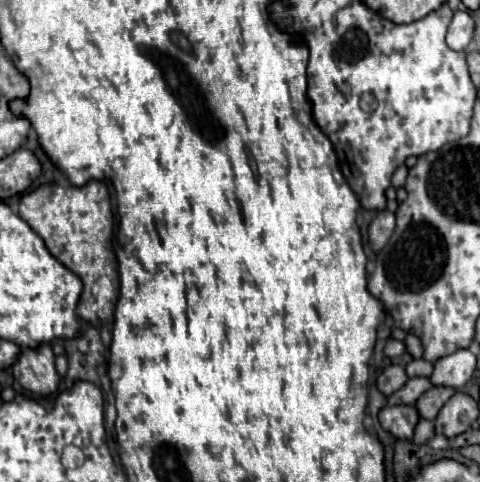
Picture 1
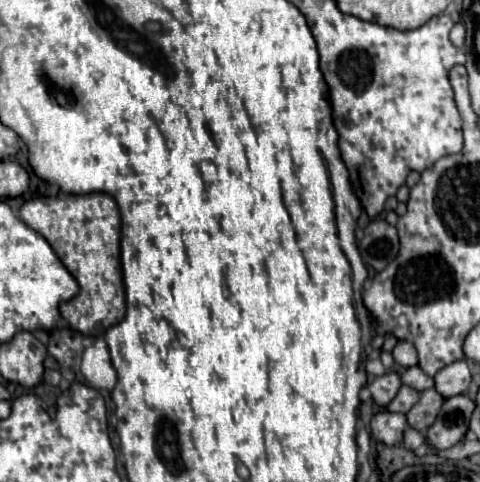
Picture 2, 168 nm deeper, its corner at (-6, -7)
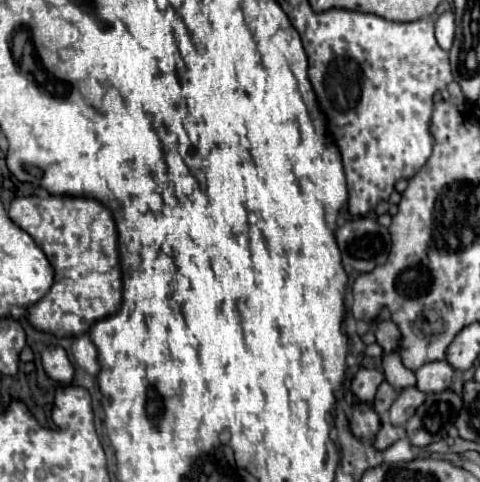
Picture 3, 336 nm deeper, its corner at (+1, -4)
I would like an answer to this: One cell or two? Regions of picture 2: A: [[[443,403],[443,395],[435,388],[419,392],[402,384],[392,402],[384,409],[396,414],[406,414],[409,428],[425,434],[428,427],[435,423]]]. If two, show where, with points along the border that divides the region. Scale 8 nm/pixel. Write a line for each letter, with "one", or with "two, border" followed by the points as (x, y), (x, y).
A: two, border (421, 392), (419, 398), (405, 413)

